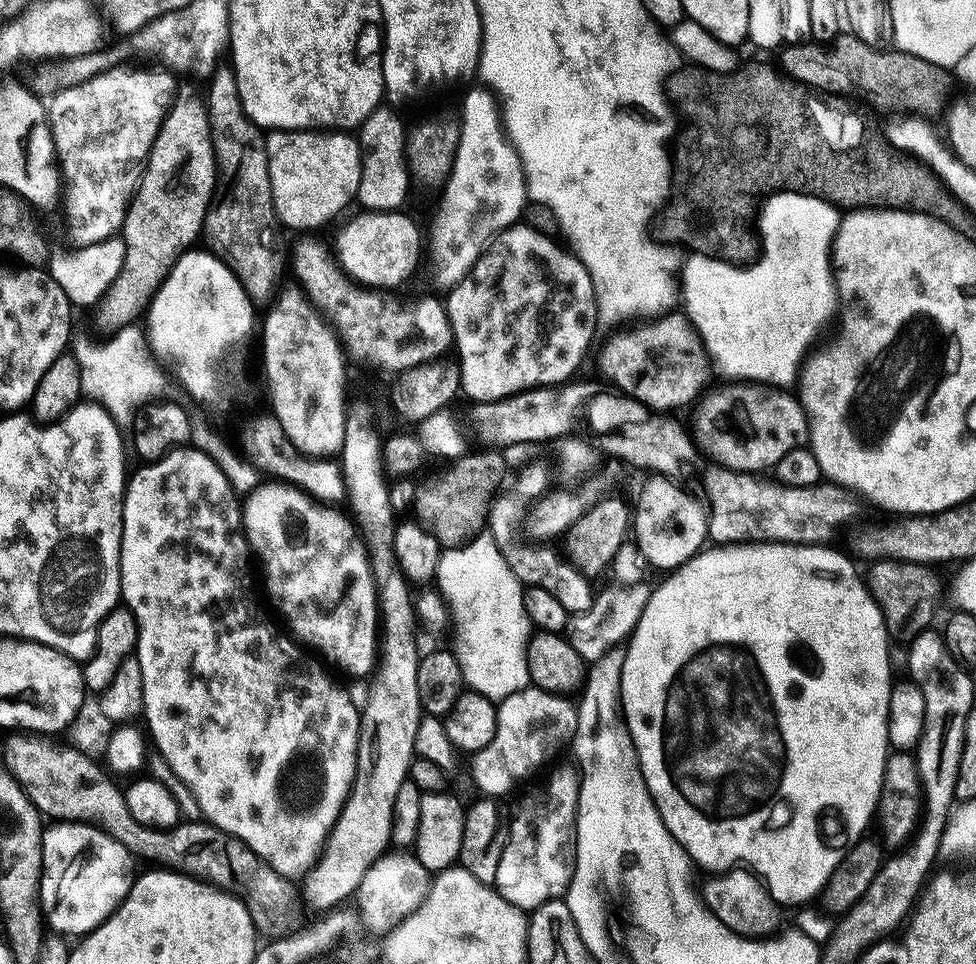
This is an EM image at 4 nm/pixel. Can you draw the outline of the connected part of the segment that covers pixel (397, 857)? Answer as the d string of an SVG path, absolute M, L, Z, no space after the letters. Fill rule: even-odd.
M389 850L372 863L356 887L354 896L358 898L359 914L373 933L387 934L426 898L429 883L430 873L415 855Z

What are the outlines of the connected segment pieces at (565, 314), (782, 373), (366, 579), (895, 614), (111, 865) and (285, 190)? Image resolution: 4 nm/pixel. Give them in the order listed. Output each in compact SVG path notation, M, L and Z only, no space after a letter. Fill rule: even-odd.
M524 222L513 224L512 227L504 229L492 239L491 244L484 249L483 254L478 258L476 265L447 293L446 307L448 321L452 326L454 350L460 354L460 365L458 365L460 387L463 395L468 395L472 400L478 400L477 402L505 400L508 396L525 392L527 388L559 386L571 381L575 377L572 375L579 370L580 363L583 362L584 355L587 354L588 347L592 344L592 335L596 332L596 320L598 321L594 282L584 263L567 247L564 247L565 249L559 248L551 239L553 239L551 235L539 232Z
M777 192L765 199L763 203L759 205L758 208L758 255L749 263L747 266L737 266L731 262L725 262L722 260L714 260L711 258L705 258L699 254L689 255L689 260L685 259L683 261L682 267L678 272L678 288L682 293L682 304L684 300L684 308L682 307L683 315L688 317L689 323L692 324L692 327L696 329L697 335L700 336L700 341L704 345L704 350L707 356L707 359L710 361L711 367L721 372L724 376L729 376L729 381L732 382L751 382L756 386L771 386L773 389L784 390L789 386L787 384L795 385L797 383L798 377L802 372L802 365L805 363L806 357L809 355L808 347L811 346L812 343L816 340L816 335L819 334L820 331L823 330L824 327L827 326L828 323L833 323L834 317L838 312L838 297L836 295L836 282L834 279L834 265L832 262L832 245L836 238L836 232L840 229L840 221L842 219L841 213L832 205L827 204L825 200L820 200L816 196L803 196L801 192Z
M263 483L247 495L242 507L244 510L244 533L248 538L249 544L252 545L252 550L259 567L260 564L264 567L264 580L262 576L263 591L266 593L266 596L266 591L268 591L269 597L267 596L267 599L269 601L272 599L273 602L276 603L277 610L288 619L289 626L287 625L287 627L290 629L291 635L295 637L297 641L307 645L309 649L317 648L317 650L312 650L319 653L325 661L333 660L338 667L345 668L351 675L350 677L367 677L369 675L367 672L370 671L369 673L371 673L378 664L378 608L370 608L370 578L373 576L373 573L372 570L366 570L366 566L372 566L372 561L368 558L368 550L361 533L358 531L357 525L349 518L348 521L338 509L327 508L326 505L319 504L316 500L311 500L306 493L299 492L298 489L288 486L276 486L274 484L264 485Z
M881 560L866 572L866 587L876 599L876 605L884 615L884 625L888 628L893 641L911 641L913 635L925 631L936 612L936 603L940 600L940 580L936 577L937 569L926 564L915 564L909 560ZM920 608L917 616L912 616Z
M52 822L45 827L44 841L42 842L42 862L44 867L41 870L40 885L39 885L39 906L42 909L43 919L46 921L47 927L53 928L53 933L59 934L64 938L71 938L70 936L76 936L75 938L83 938L88 935L89 932L93 932L97 926L107 916L111 916L116 911L117 906L122 903L126 898L126 894L132 889L132 882L134 879L134 871L132 872L132 863L134 863L134 857L131 852L126 850L126 846L122 846L122 842L118 842L109 834L103 827L97 826L92 822Z
M272 130L267 133L268 165L272 201L276 218L288 228L320 228L328 224L351 200L357 199L362 166L360 165L360 141L344 130Z

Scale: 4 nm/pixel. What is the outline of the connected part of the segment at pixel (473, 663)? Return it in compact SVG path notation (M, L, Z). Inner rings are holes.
M485 530L473 540L463 544L461 548L443 549L436 567L434 584L450 605L451 611L453 608L457 618L460 619L460 640L464 644L454 648L454 655L464 674L465 685L471 691L482 694L493 702L502 701L508 695L529 687L526 654L528 641L534 629L532 623L528 621L524 605L525 585L521 584L520 579L509 570L506 558L498 550L492 533Z

